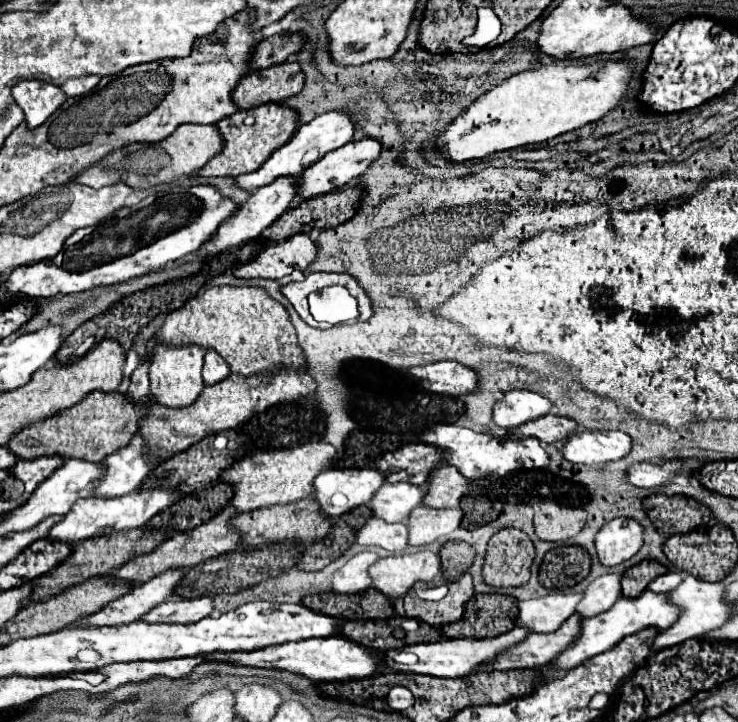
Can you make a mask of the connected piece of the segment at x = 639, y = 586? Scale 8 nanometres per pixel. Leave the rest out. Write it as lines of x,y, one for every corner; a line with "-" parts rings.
643,560
643,562
631,566
623,574
623,582
621,582
623,584
623,596
639,596
653,578
657,578
665,572
667,572
667,566
663,566
655,560

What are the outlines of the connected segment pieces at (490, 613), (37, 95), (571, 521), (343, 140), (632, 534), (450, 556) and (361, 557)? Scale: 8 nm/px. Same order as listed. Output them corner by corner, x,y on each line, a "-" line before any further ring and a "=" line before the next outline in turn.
475,594
461,620
441,626
445,638
493,638
515,626
517,600
503,594
=
19,80
13,86
13,98
25,112
29,128
41,126
67,100
59,86
43,80
=
537,500
531,502
533,506
533,524
535,524
535,534
541,540
567,540
573,538
585,524
587,512
583,508
571,508
571,506
561,506
553,500
=
331,110
331,112
325,112
317,118
313,118
311,122
307,124
301,124
297,128
297,132
293,134
293,138
281,146
279,150
275,150
269,160
255,172
251,174
241,174
237,176
237,184
245,190
257,190
261,186
267,186
271,184
275,178
279,176
299,176
299,172
303,172
303,168
309,168
311,164
315,164
315,160
321,160
327,152
347,144
353,140
353,132
357,130
357,122
353,120
353,114
347,112
347,110
=
615,518
595,536
597,556
605,566
617,566
629,560
643,546
645,528
635,518
=
451,540
441,548
439,556
441,556
441,572
445,580
457,580
471,568
475,560
475,550
467,542
=
359,552
355,554
343,568
339,568
333,576
333,590
339,594
355,594
363,592
371,586
369,566
375,564
379,556
375,552

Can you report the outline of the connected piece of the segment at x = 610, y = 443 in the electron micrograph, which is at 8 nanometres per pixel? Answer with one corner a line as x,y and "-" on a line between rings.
583,428
563,442
561,452
573,464
601,466
625,458
631,452
631,444
633,442
625,432

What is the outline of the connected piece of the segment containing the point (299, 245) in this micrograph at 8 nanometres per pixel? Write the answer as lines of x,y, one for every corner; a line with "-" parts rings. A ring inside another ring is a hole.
307,234
265,246
257,258
233,268
237,278
283,278
295,268
305,272
317,258
317,244

